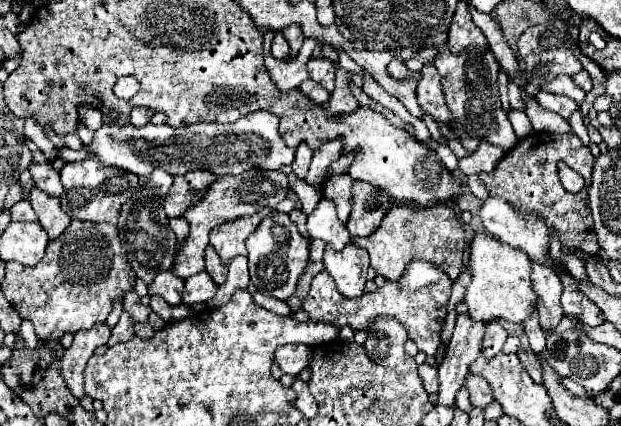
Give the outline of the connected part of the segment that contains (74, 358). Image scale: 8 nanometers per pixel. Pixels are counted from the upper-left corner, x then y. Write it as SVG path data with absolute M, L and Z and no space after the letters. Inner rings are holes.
M96 325L90 331L80 331L74 335L72 347L66 349L62 357L60 375L64 377L68 389L78 401L86 395L84 393L84 365L94 353L94 349L108 341L108 335L110 335L108 325Z

